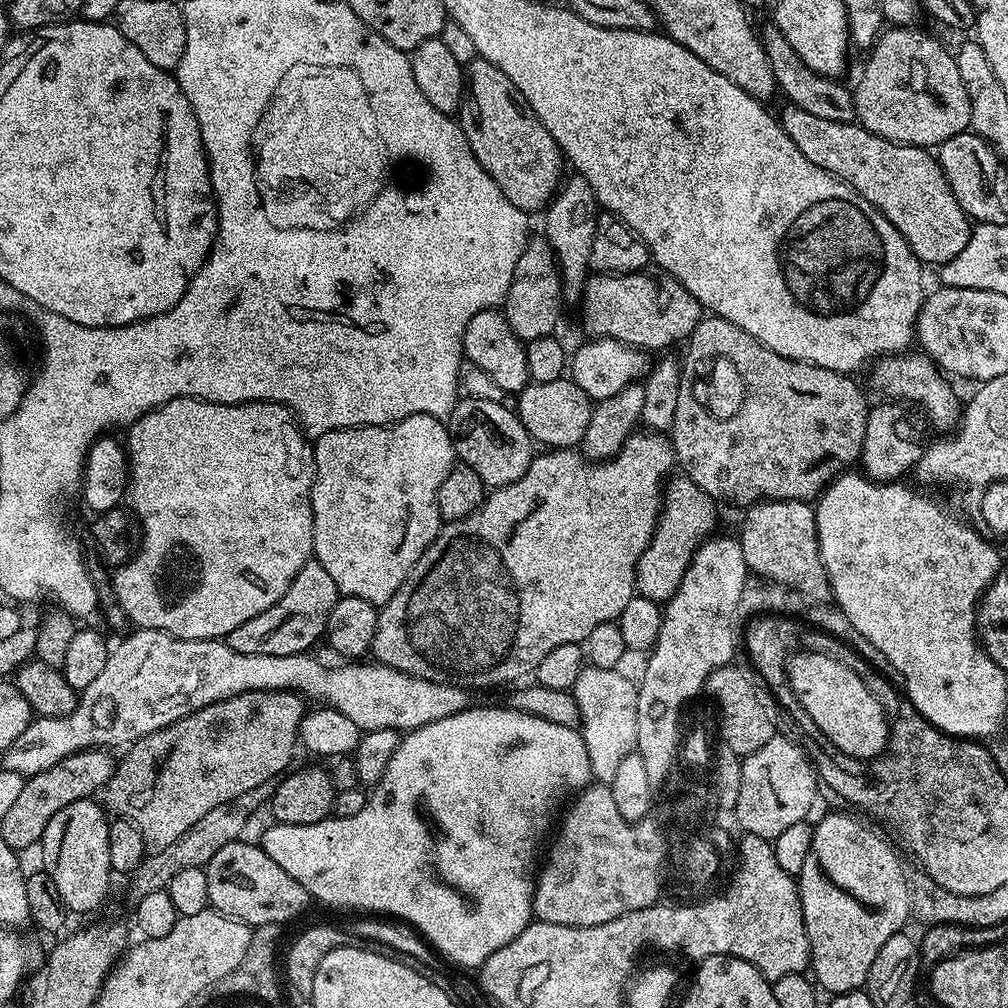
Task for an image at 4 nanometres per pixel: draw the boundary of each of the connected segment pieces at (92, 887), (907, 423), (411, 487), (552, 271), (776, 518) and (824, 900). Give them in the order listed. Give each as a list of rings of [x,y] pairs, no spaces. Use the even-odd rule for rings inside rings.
[[[89,798],[62,806],[46,826],[38,845],[38,851],[44,855],[42,868],[54,878],[58,898],[69,913],[92,912],[108,896],[108,883],[114,879],[110,866],[109,823],[105,809]]]
[[[873,403],[868,409],[866,438],[862,438],[859,463],[862,465],[862,471],[868,479],[896,482],[904,478],[907,472],[909,475],[922,458],[926,447],[926,439],[924,440],[926,424],[911,407],[905,406],[903,403],[880,403],[884,404]]]
[[[414,414],[402,418],[396,424],[387,426],[369,426],[366,428],[343,428],[327,432],[321,436],[315,437],[314,451],[316,453],[316,477],[312,483],[312,556],[328,573],[330,578],[334,578],[334,586],[338,586],[341,596],[353,596],[354,598],[363,598],[377,606],[382,606],[394,598],[398,586],[410,574],[414,562],[422,558],[422,554],[434,542],[442,527],[440,511],[436,505],[436,495],[438,486],[442,486],[446,474],[450,474],[453,464],[457,463],[456,446],[452,435],[448,430],[447,423],[441,417],[431,416],[430,414]]]
[[[529,239],[528,245],[522,250],[522,258],[518,258],[518,266],[514,266],[514,278],[502,305],[506,322],[510,322],[510,330],[514,330],[516,337],[525,342],[539,336],[551,336],[557,331],[555,328],[560,320],[560,304],[562,281],[556,255],[552,253],[547,240]]]
[[[766,500],[751,505],[744,516],[744,525],[738,531],[742,558],[746,558],[749,573],[757,577],[782,582],[796,588],[811,600],[827,601],[830,596],[828,575],[820,561],[820,551],[816,548],[816,509],[806,500]]]
[[[832,810],[829,813],[829,816],[815,821],[810,854],[806,854],[806,863],[802,866],[798,883],[808,935],[811,975],[823,991],[825,988],[828,994],[839,994],[854,992],[867,985],[870,966],[874,966],[878,950],[882,950],[886,938],[902,931],[904,923],[910,920],[912,907],[908,897],[906,868],[900,865],[896,857],[897,849],[883,835],[875,836],[854,817],[847,816],[847,811]]]

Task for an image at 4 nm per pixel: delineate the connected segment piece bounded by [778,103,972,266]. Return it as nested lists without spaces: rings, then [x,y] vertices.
[[[785,103],[784,109],[778,112],[778,119],[784,133],[822,170],[836,176],[843,184],[849,184],[866,202],[870,202],[883,216],[902,234],[902,238],[910,246],[910,250],[919,258],[921,265],[939,266],[950,262],[966,246],[972,228],[968,215],[958,206],[958,198],[954,198],[954,190],[950,190],[950,182],[946,182],[946,174],[942,174],[940,161],[927,148],[915,148],[909,144],[895,144],[881,136],[875,136],[859,122],[830,122],[830,118],[814,118],[814,114],[806,114],[798,106]]]

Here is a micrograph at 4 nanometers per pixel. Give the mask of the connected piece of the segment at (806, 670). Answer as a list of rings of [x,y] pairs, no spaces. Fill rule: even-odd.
[[[798,650],[789,655],[787,665],[792,693],[798,702],[802,702],[814,726],[818,726],[820,736],[835,751],[844,756],[853,756],[861,762],[872,762],[887,749],[890,739],[889,717],[884,717],[879,698],[864,685],[863,678],[854,669],[847,668],[842,661],[824,652]]]

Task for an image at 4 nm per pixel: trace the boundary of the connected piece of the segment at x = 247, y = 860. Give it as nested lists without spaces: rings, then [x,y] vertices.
[[[244,838],[231,840],[203,867],[209,905],[223,916],[232,916],[235,920],[241,920],[244,924],[256,928],[267,924],[283,926],[291,920],[298,919],[307,910],[308,904],[310,905],[306,886],[302,886],[302,882],[294,882],[294,878],[290,878],[290,874],[286,874],[286,870],[282,870],[282,866],[278,866],[278,862],[274,862],[274,858],[270,858],[270,854],[266,854],[259,843],[247,844],[245,840]]]

